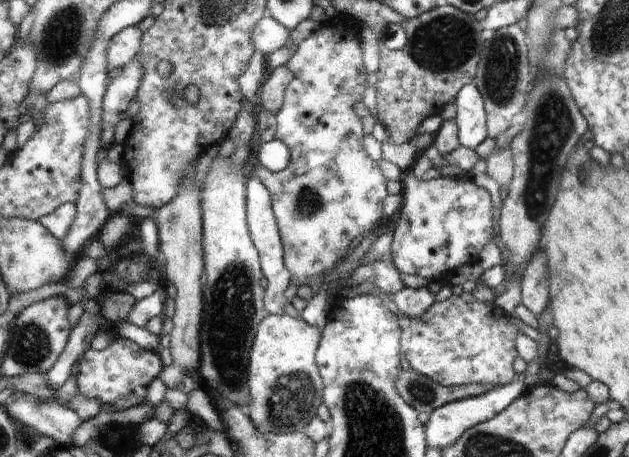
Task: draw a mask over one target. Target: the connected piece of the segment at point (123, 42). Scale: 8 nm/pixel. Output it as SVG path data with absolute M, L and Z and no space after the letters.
M136 26L125 27L119 31L107 47L107 71L123 68L130 64L136 57L141 48L141 35L143 33Z

